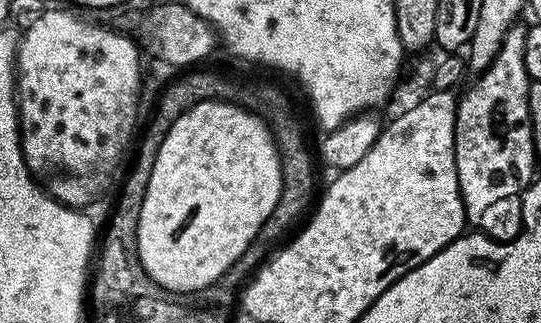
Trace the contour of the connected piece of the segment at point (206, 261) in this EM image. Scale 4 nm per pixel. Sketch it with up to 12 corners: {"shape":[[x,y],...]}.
{"shape":[[229,100],[167,130],[137,253],[212,289],[281,197],[270,125]]}

